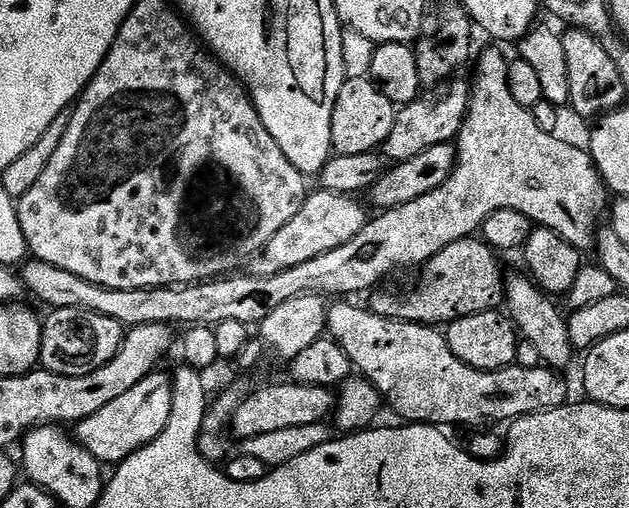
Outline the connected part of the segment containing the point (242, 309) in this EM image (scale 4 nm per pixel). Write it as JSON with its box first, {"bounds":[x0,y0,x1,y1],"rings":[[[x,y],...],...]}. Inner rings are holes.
{"bounds":[19,51,611,329],"rings":[[[485,51],[479,55],[476,56],[477,72],[471,75],[469,112],[455,140],[457,164],[451,177],[447,177],[447,181],[443,181],[443,185],[439,185],[435,193],[427,193],[427,197],[419,197],[419,201],[411,201],[411,205],[374,214],[364,229],[355,233],[351,241],[347,241],[347,245],[339,245],[339,249],[331,249],[331,253],[323,253],[323,257],[314,257],[303,265],[295,265],[295,269],[275,273],[275,277],[233,273],[228,277],[210,279],[204,283],[147,289],[107,289],[103,285],[83,281],[83,277],[75,277],[75,273],[67,273],[67,269],[59,269],[41,259],[30,258],[19,271],[26,292],[30,296],[33,294],[39,302],[46,303],[46,308],[83,309],[99,313],[103,317],[119,321],[126,329],[148,323],[216,325],[223,321],[239,321],[260,325],[271,312],[279,309],[279,305],[283,305],[283,301],[291,301],[300,295],[357,297],[353,295],[359,294],[360,291],[372,292],[378,286],[376,283],[387,278],[396,267],[416,268],[418,265],[424,265],[431,257],[435,257],[435,253],[439,253],[439,249],[447,249],[451,241],[476,236],[483,221],[487,221],[487,217],[491,217],[491,213],[499,209],[515,209],[515,213],[523,213],[523,217],[530,219],[537,227],[546,227],[559,233],[563,241],[567,241],[578,251],[592,252],[597,242],[597,232],[611,203],[610,192],[593,164],[593,156],[584,146],[576,147],[575,144],[568,143],[565,140],[568,138],[543,133],[532,110],[519,105],[519,101],[511,97],[511,85],[507,81],[510,60],[505,59],[503,52]]]}

